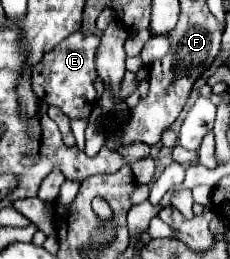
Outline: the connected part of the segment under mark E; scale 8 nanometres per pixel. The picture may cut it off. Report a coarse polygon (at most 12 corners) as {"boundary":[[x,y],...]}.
{"boundary":[[69,34],[33,68],[33,92],[90,116],[101,38]]}

